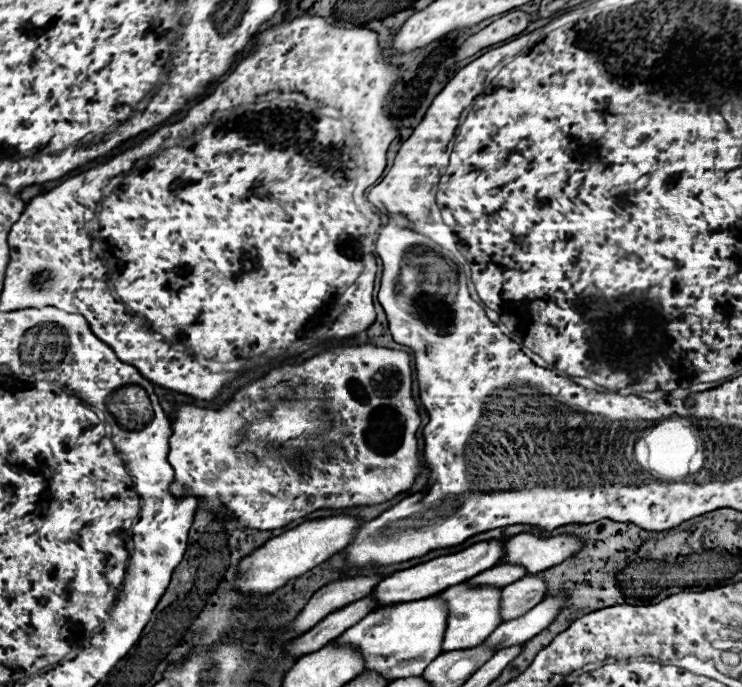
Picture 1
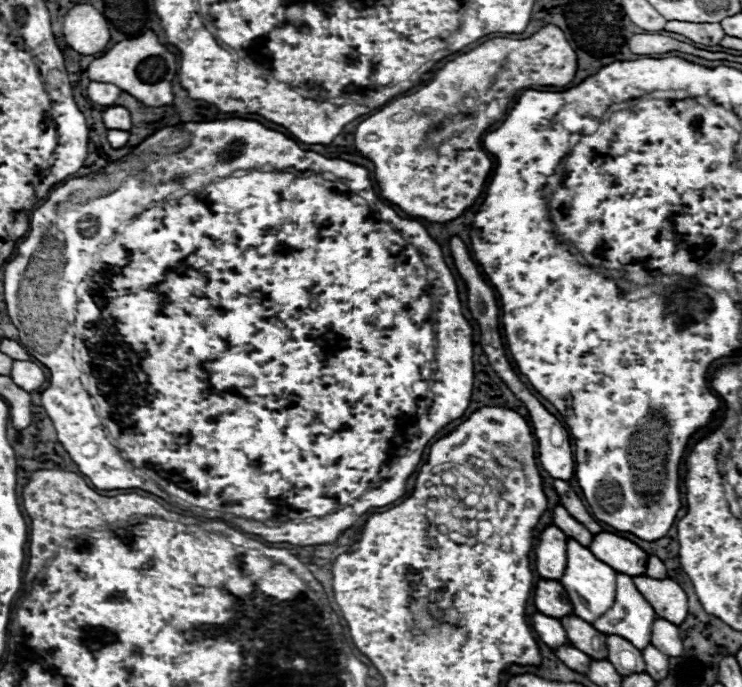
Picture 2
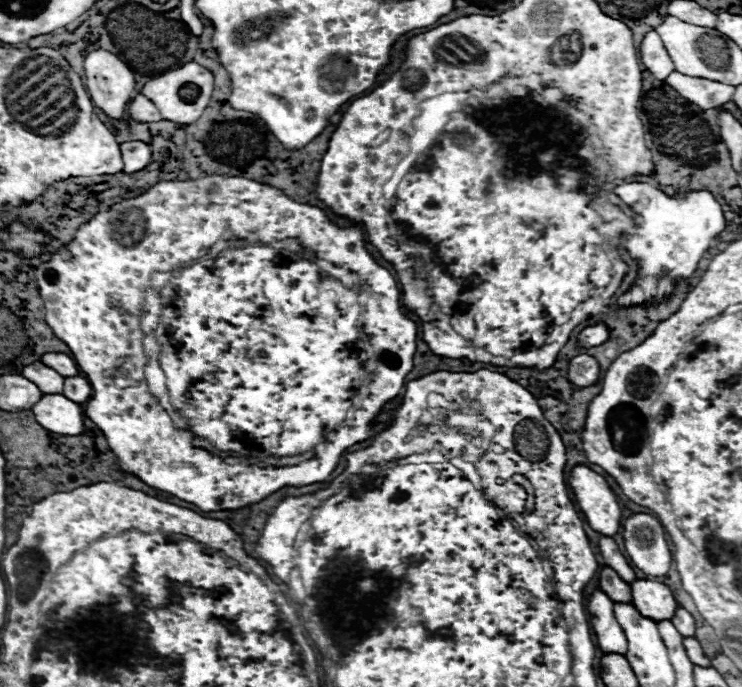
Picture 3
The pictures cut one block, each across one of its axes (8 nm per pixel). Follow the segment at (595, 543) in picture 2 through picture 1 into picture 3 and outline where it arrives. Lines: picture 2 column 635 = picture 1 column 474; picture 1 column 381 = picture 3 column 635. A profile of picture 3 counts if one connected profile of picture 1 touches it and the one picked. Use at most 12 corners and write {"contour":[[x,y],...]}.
{"contour":[[656,580],[630,586],[640,614],[672,620],[678,604],[668,586]]}

